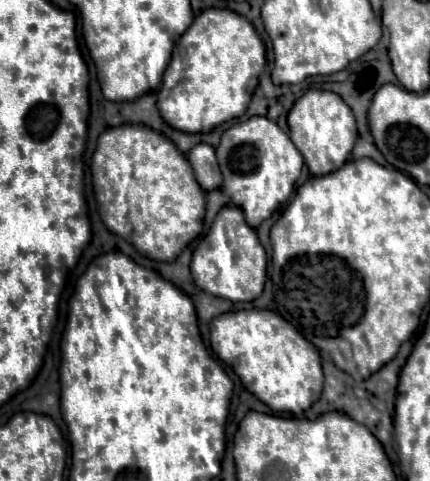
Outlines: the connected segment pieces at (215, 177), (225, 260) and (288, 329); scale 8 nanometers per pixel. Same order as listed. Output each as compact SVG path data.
M198 143L188 151L188 161L194 169L194 177L204 191L214 191L222 185L222 173L216 165L214 147L208 143Z
M228 205L216 215L208 235L198 243L190 269L196 285L206 293L230 301L254 301L264 291L266 265L266 251L260 245L256 231L244 221L244 211Z
M268 309L228 311L214 317L210 327L212 351L230 365L244 387L272 411L302 415L320 399L324 383L320 353L280 315Z

